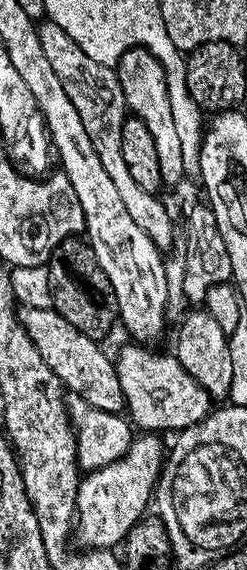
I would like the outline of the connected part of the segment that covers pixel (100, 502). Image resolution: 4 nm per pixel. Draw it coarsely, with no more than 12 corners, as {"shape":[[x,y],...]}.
{"shape":[[157,433],[79,481],[76,538],[104,550],[147,513],[164,464]]}

